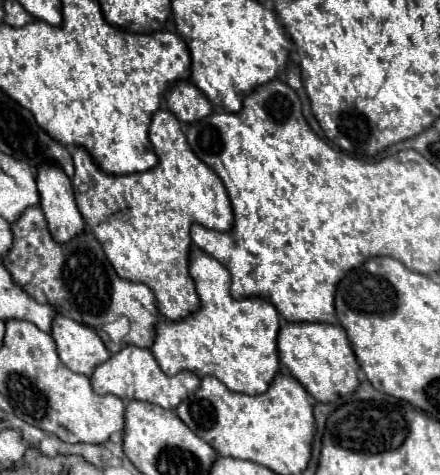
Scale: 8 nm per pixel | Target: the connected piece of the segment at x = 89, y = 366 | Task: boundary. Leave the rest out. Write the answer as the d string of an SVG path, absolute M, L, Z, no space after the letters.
M56 316L52 338L58 346L60 360L74 372L90 376L94 368L110 358L96 330L74 322L66 316Z

